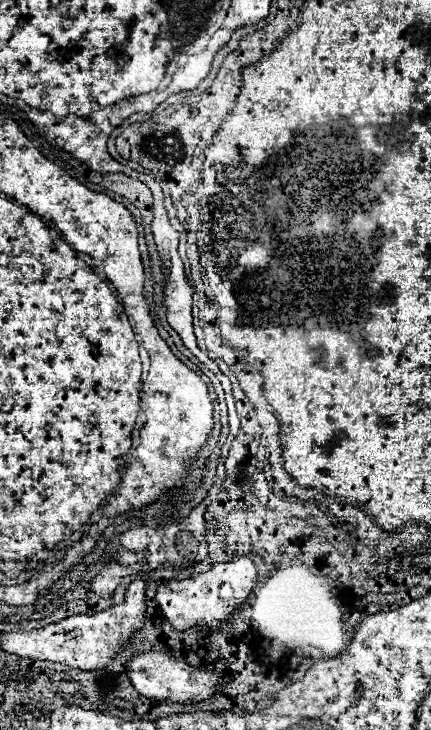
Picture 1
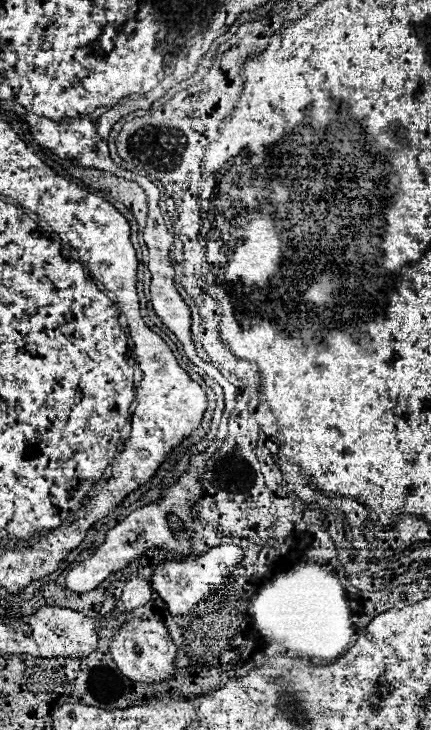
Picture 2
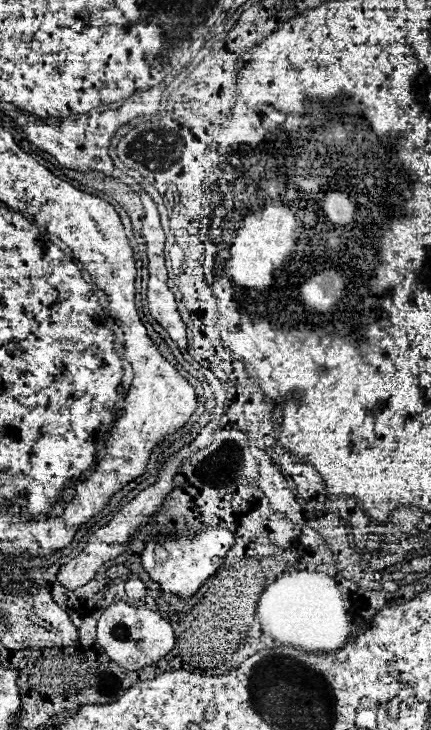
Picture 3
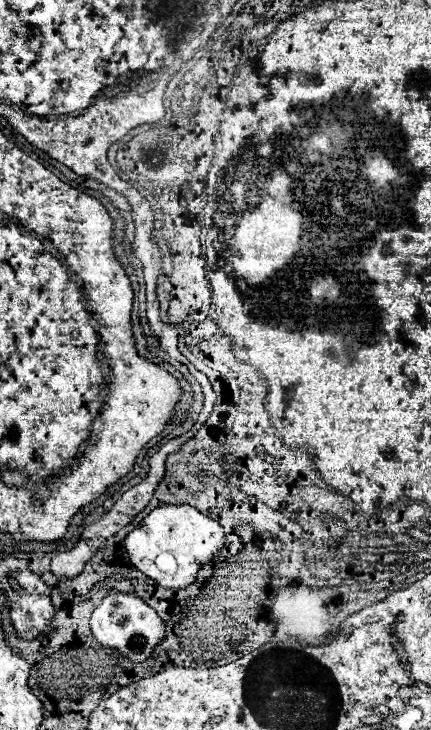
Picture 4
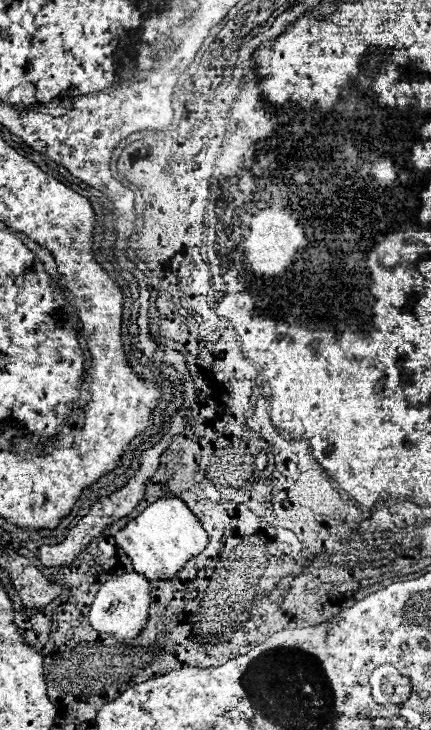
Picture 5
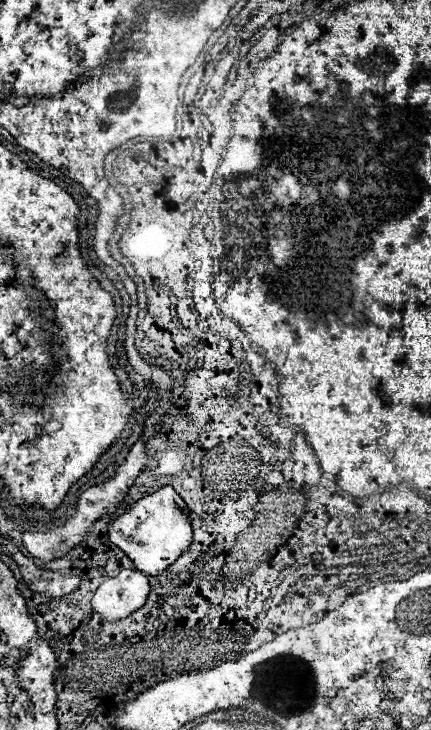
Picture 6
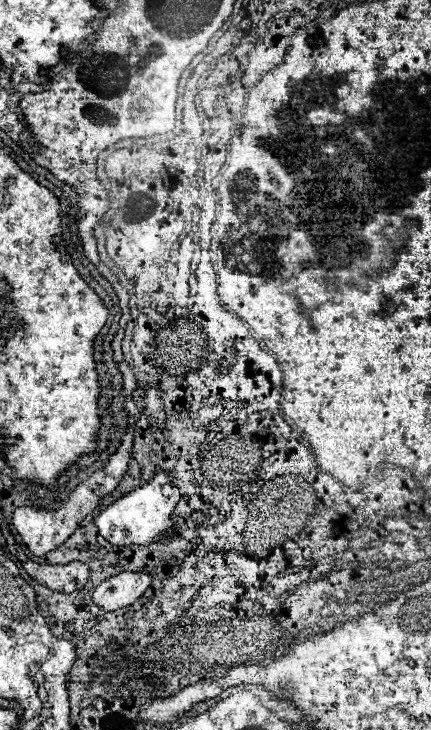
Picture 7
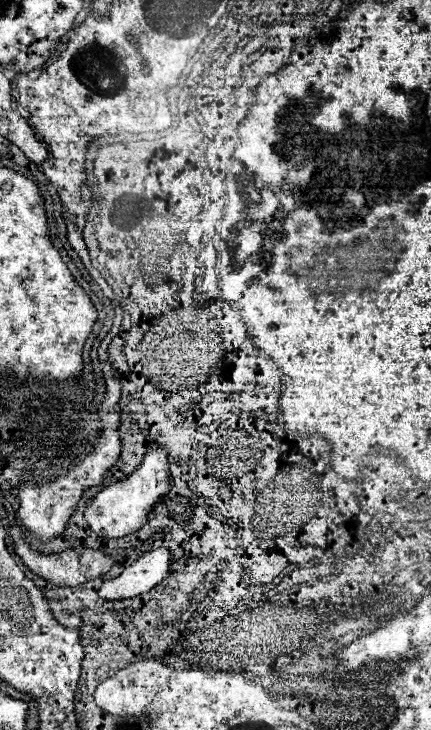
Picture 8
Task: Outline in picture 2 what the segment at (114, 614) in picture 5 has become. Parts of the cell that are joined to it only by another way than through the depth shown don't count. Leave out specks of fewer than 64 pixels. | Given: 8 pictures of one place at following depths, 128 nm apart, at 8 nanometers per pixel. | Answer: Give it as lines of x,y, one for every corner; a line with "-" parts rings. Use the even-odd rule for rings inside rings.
130,618
124,626
110,638
110,656
118,664
120,672
132,682
166,682
174,676
174,658
176,646
168,636
168,628
156,620
138,620

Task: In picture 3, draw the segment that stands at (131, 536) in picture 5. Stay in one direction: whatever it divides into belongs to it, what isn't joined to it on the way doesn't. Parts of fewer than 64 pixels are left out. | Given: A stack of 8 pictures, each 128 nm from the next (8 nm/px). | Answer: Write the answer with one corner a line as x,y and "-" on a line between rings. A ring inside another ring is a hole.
206,528
202,530
194,540
190,538
152,538
144,552
142,552
142,566
150,574
154,582
160,584
164,592
176,594
178,598
186,600
192,598
202,584
216,574
216,570
222,566
228,550
234,544
232,532
224,528

